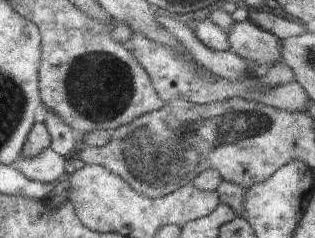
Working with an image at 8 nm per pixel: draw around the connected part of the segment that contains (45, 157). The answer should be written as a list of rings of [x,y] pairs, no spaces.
[[[50,147],[46,150],[40,150],[38,156],[25,157],[22,156],[16,164],[16,168],[32,182],[41,182],[48,184],[58,180],[60,176],[69,172],[67,158],[54,152]]]

